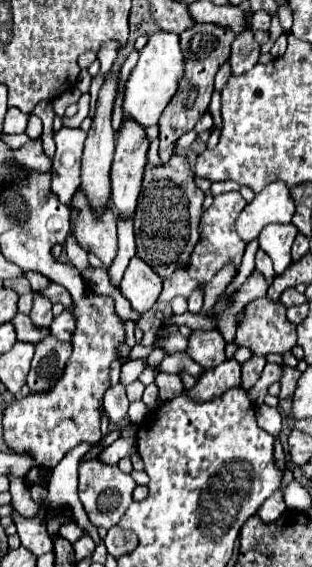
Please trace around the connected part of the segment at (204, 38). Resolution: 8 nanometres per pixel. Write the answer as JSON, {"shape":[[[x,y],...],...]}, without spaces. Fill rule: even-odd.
{"shape":[[[197,23],[193,27],[189,27],[187,31],[183,31],[179,35],[181,39],[181,51],[185,57],[185,73],[181,77],[181,83],[177,87],[177,93],[173,95],[173,99],[169,101],[169,105],[165,107],[165,111],[159,117],[159,155],[161,155],[161,163],[167,163],[169,157],[175,151],[175,141],[187,133],[189,129],[195,127],[195,123],[201,119],[201,115],[209,109],[209,101],[211,101],[211,89],[213,89],[213,79],[217,69],[229,59],[231,53],[231,43],[235,39],[235,33],[211,23]]]}

